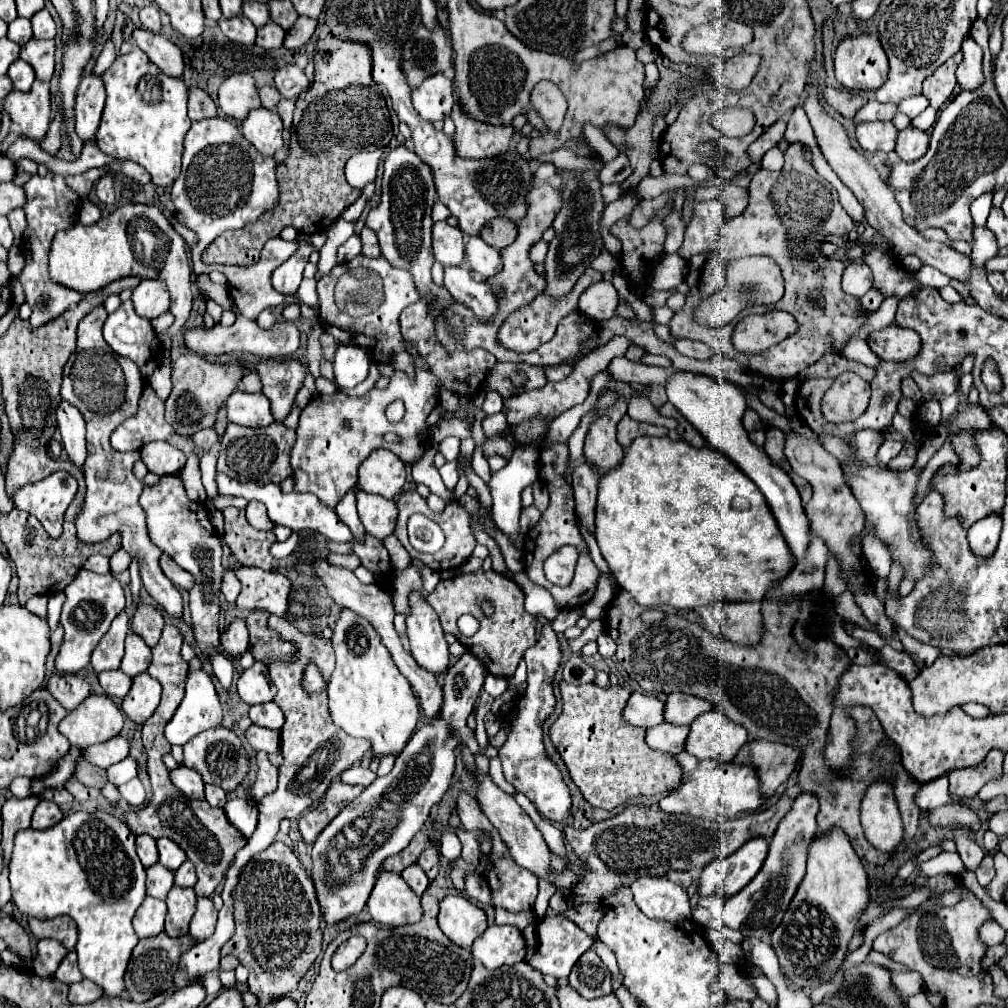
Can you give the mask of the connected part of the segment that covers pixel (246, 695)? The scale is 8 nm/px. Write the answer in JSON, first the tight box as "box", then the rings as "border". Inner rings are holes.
{"box":[237,661,275,705],"border":[[[255,661],[249,669],[241,673],[237,681],[237,691],[247,705],[267,703],[267,701],[273,701],[275,697],[275,685],[271,685],[265,665],[261,661]]]}

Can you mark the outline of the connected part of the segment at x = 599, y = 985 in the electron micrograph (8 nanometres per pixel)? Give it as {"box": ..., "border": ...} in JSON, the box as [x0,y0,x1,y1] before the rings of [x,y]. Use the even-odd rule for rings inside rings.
{"box":[569,949,611,999],"border":[[[595,949],[583,953],[573,965],[569,985],[585,999],[597,999],[611,993],[611,975]]]}

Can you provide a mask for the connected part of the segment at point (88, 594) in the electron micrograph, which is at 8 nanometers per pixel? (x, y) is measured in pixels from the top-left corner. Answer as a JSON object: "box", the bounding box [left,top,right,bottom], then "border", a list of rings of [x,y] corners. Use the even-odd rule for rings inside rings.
{"box":[55,569,125,673],"border":[[[81,569],[77,577],[65,589],[65,603],[61,609],[61,627],[65,629],[63,643],[55,657],[55,669],[59,673],[77,673],[87,667],[91,651],[99,643],[99,639],[107,633],[113,619],[107,619],[107,611],[123,611],[125,607],[125,593],[121,583],[111,573],[93,573]],[[109,605],[109,607],[107,607]],[[121,607],[121,609],[119,609]]]}

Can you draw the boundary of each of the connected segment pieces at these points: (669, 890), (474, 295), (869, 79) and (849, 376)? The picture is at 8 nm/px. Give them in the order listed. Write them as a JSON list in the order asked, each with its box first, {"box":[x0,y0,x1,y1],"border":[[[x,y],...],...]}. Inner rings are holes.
[{"box":[631,877,691,919],"border":[[[639,877],[631,883],[631,891],[637,907],[651,919],[691,919],[691,907],[685,889],[667,877]]]},{"box":[443,265,497,319],"border":[[[467,265],[443,267],[443,271],[445,271],[445,287],[449,289],[449,293],[457,301],[471,307],[477,317],[487,319],[493,313],[497,313],[497,303],[495,297],[491,295],[491,289],[485,283],[473,281]]]},{"box":[835,35,887,91],"border":[[[871,35],[843,37],[835,51],[835,77],[853,91],[875,91],[887,79],[887,55]]]},{"box":[821,371,871,423],"border":[[[845,371],[833,379],[831,389],[825,393],[821,401],[821,409],[827,421],[831,423],[845,423],[855,421],[869,403],[871,389],[869,385],[857,377],[853,371]]]}]

